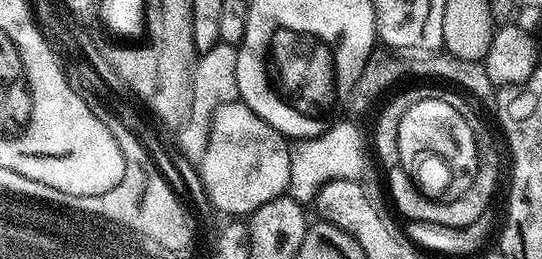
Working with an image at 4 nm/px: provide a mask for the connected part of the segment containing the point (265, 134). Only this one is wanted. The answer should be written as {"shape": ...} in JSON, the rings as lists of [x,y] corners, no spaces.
{"shape":[[[243,102],[221,104],[212,115],[209,145],[206,146],[206,154],[198,171],[211,207],[215,211],[225,212],[228,218],[244,218],[257,212],[266,202],[287,193],[290,182],[290,144],[281,132],[258,118],[258,114],[254,114],[254,110],[250,110]]]}

